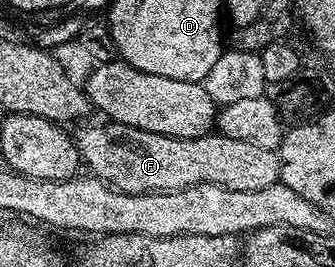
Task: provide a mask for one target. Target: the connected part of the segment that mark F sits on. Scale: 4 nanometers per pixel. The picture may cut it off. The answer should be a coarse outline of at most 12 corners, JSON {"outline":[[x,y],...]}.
{"outline":[[82,124],[84,168],[120,193],[261,191],[280,154],[218,133],[183,139]]}

